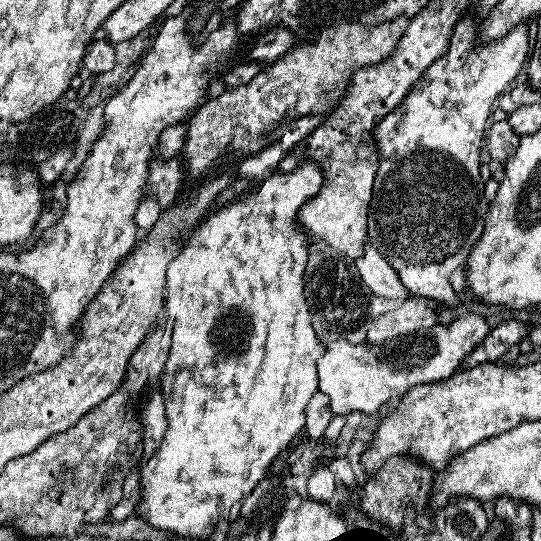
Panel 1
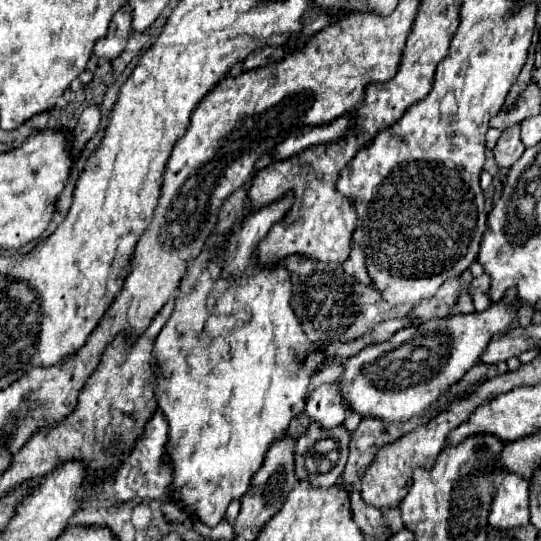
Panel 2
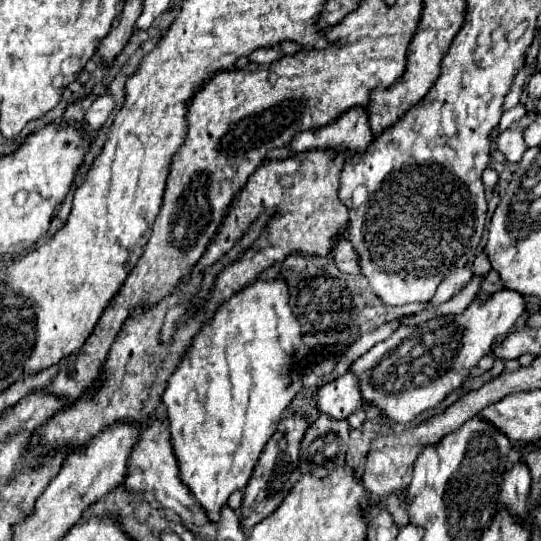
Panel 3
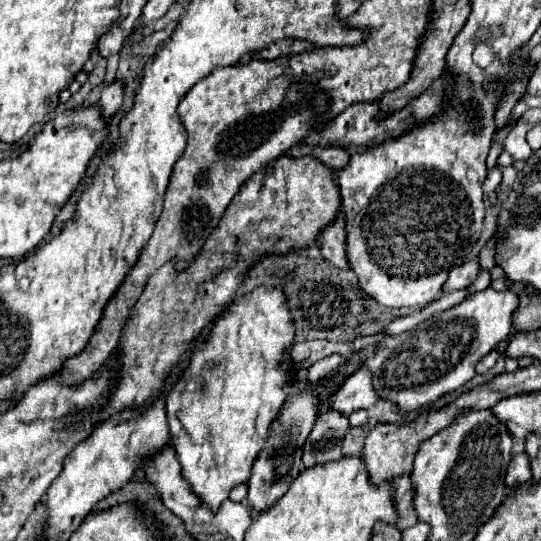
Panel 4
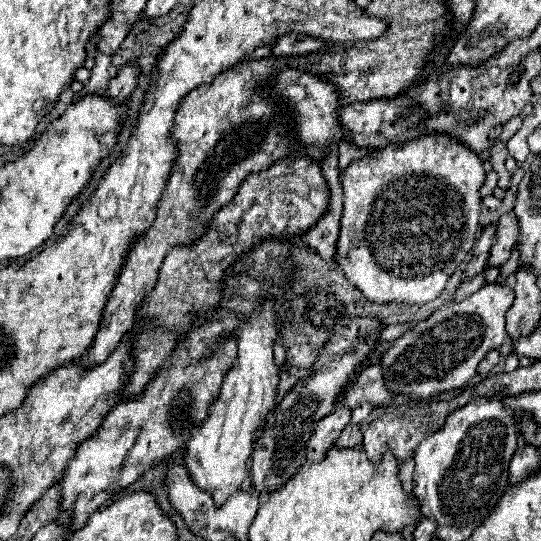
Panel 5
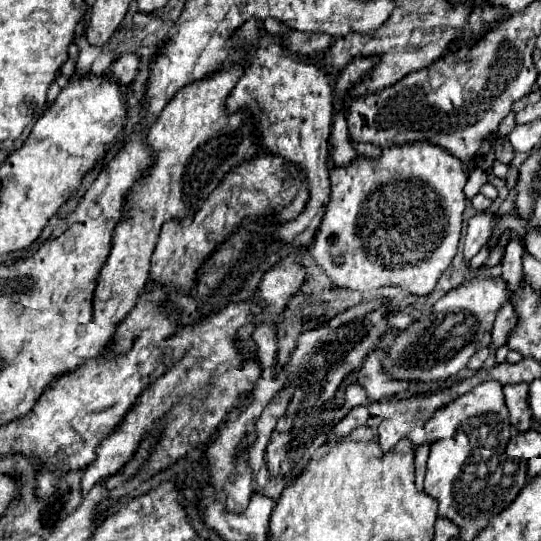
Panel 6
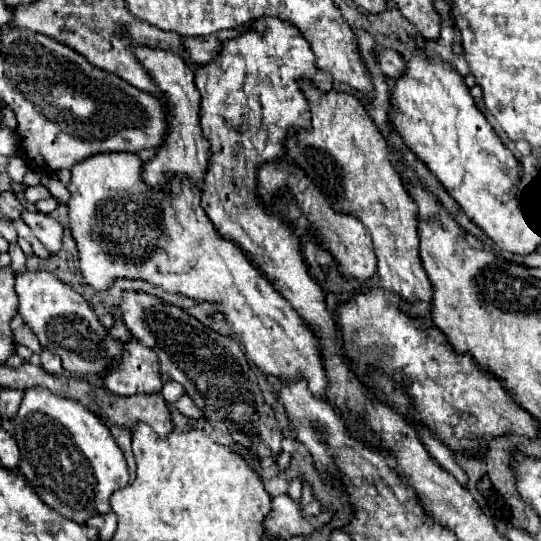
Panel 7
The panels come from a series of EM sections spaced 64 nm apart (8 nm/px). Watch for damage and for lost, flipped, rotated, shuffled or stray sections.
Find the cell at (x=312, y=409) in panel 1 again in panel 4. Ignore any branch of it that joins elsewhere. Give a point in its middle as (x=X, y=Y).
(x=358, y=393)

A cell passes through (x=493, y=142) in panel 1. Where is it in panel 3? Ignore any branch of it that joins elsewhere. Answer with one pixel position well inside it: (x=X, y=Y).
(x=511, y=144)

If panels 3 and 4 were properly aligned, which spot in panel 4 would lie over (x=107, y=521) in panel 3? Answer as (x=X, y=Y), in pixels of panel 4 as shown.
(x=107, y=521)

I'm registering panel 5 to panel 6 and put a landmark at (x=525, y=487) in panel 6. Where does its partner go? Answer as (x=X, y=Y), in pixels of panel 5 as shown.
(x=513, y=484)

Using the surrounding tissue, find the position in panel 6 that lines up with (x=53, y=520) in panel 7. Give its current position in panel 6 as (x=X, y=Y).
(x=499, y=523)

